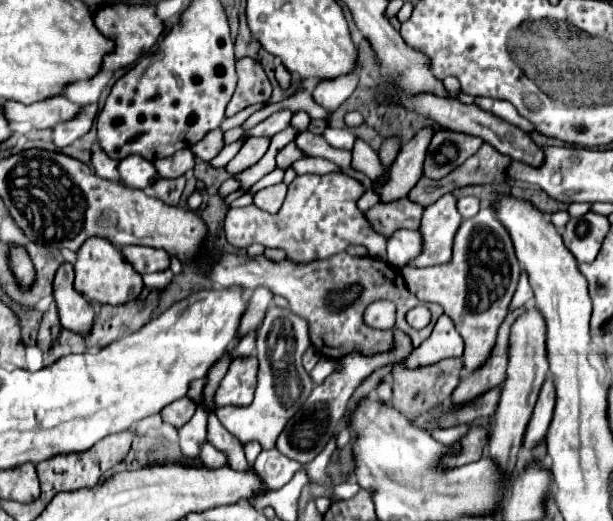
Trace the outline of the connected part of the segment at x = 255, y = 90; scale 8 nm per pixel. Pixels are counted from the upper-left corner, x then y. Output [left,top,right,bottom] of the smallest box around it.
[226,56,272,116]

